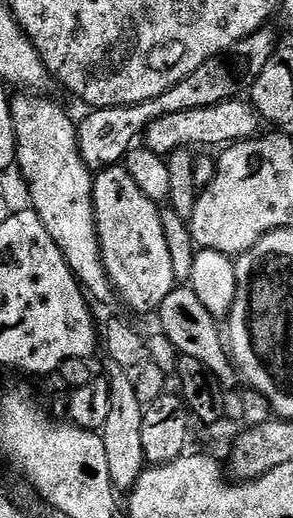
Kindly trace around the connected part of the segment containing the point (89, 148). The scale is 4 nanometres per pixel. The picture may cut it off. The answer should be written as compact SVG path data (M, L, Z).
M265 25L249 37L237 41L228 51L222 51L217 57L205 61L201 69L193 69L185 81L177 81L173 89L165 89L161 97L150 99L144 103L134 103L128 107L100 107L92 110L82 120L78 120L79 148L85 165L92 173L106 171L124 162L131 151L134 139L144 134L153 121L161 117L169 117L169 113L185 113L189 109L201 109L209 105L223 103L250 92L256 77L265 69L269 57L273 57L277 40L271 25Z

